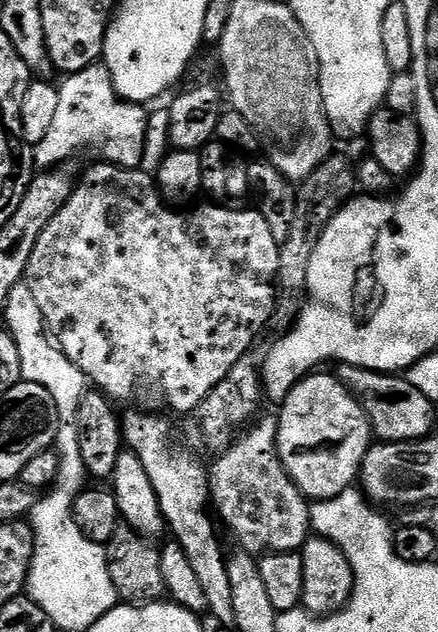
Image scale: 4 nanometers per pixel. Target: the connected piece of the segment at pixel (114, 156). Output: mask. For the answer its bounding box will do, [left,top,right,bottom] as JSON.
[35,62,149,170]

